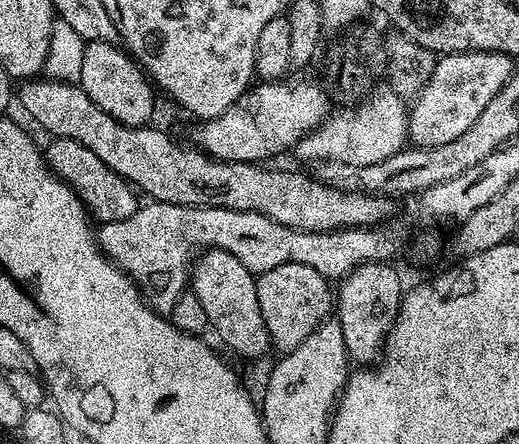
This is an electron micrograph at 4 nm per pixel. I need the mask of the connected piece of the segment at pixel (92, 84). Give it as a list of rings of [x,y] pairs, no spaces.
[[[89,42],[85,45],[80,87],[104,114],[112,114],[116,122],[127,124],[129,128],[140,128],[153,121],[150,119],[154,116],[155,89],[138,61],[117,43]]]

